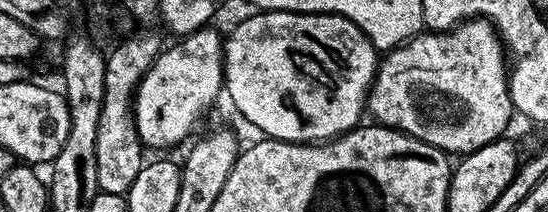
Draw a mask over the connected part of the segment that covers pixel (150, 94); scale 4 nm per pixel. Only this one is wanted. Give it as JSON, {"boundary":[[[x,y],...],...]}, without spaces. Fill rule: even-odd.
{"boundary":[[[204,27],[202,29],[197,29],[193,33],[188,33],[186,35],[180,36],[178,38],[179,41],[176,45],[168,44],[166,48],[164,48],[163,52],[160,53],[158,59],[153,62],[153,64],[149,67],[149,71],[145,74],[142,79],[139,81],[139,87],[135,90],[133,94],[133,112],[135,115],[135,126],[137,127],[137,131],[139,132],[139,139],[143,142],[144,146],[148,150],[151,149],[167,149],[170,145],[175,145],[178,141],[183,141],[187,136],[190,135],[191,132],[195,129],[195,124],[198,123],[199,120],[202,119],[203,116],[206,115],[207,112],[211,109],[211,104],[214,103],[215,100],[218,99],[219,93],[224,92],[225,86],[223,83],[223,43],[224,38],[219,37],[219,33],[215,29],[211,29],[212,27]]]}

